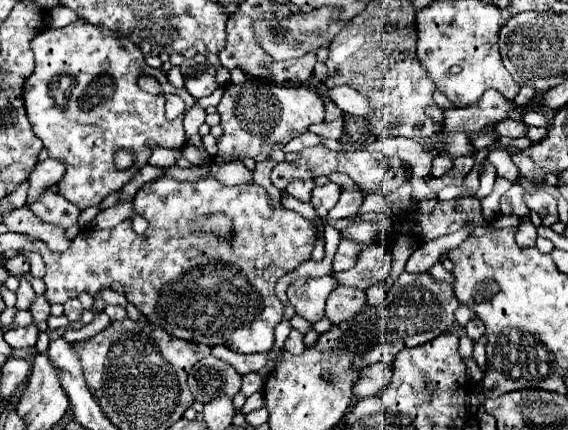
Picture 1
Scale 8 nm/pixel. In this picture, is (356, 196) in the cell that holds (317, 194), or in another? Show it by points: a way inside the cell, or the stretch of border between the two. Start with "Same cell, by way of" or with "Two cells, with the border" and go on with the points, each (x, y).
Two cells, with the border (327, 218), (328, 211), (330, 211), (330, 209), (332, 209), (332, 207), (336, 205), (343, 190)

